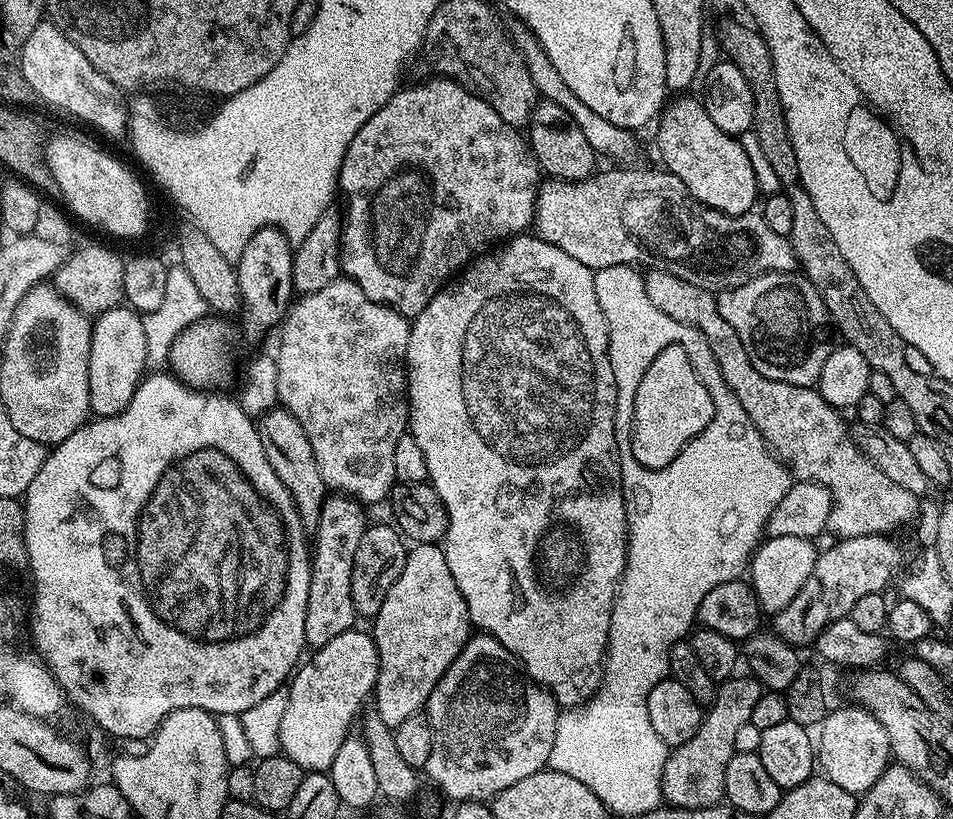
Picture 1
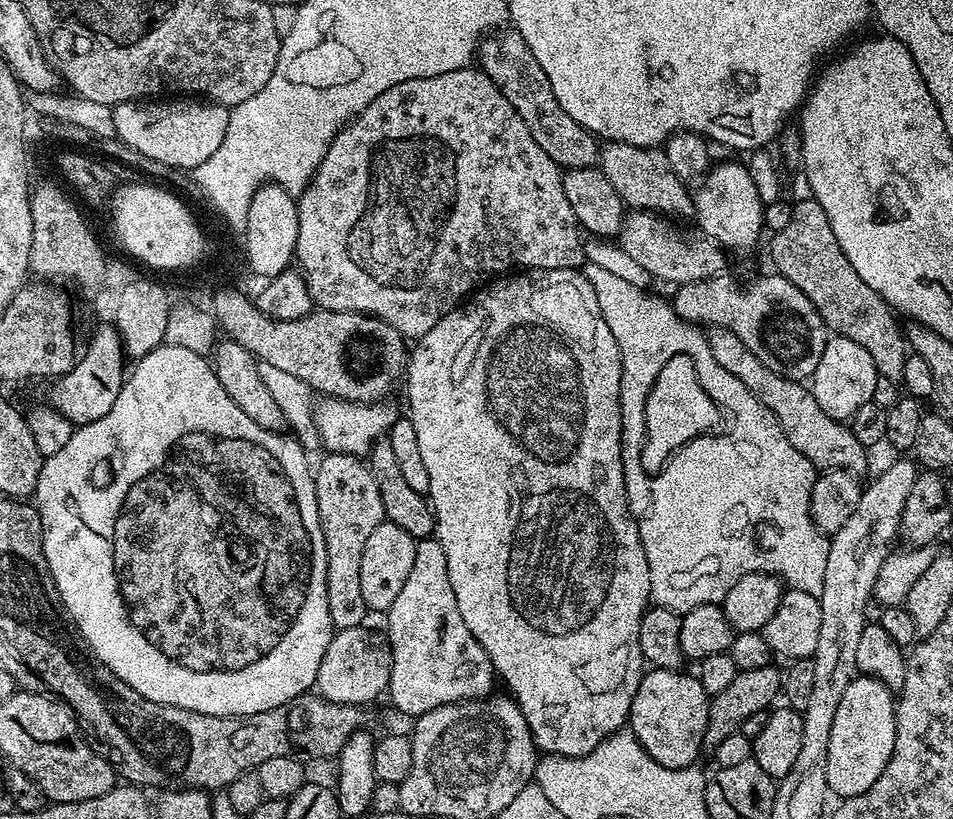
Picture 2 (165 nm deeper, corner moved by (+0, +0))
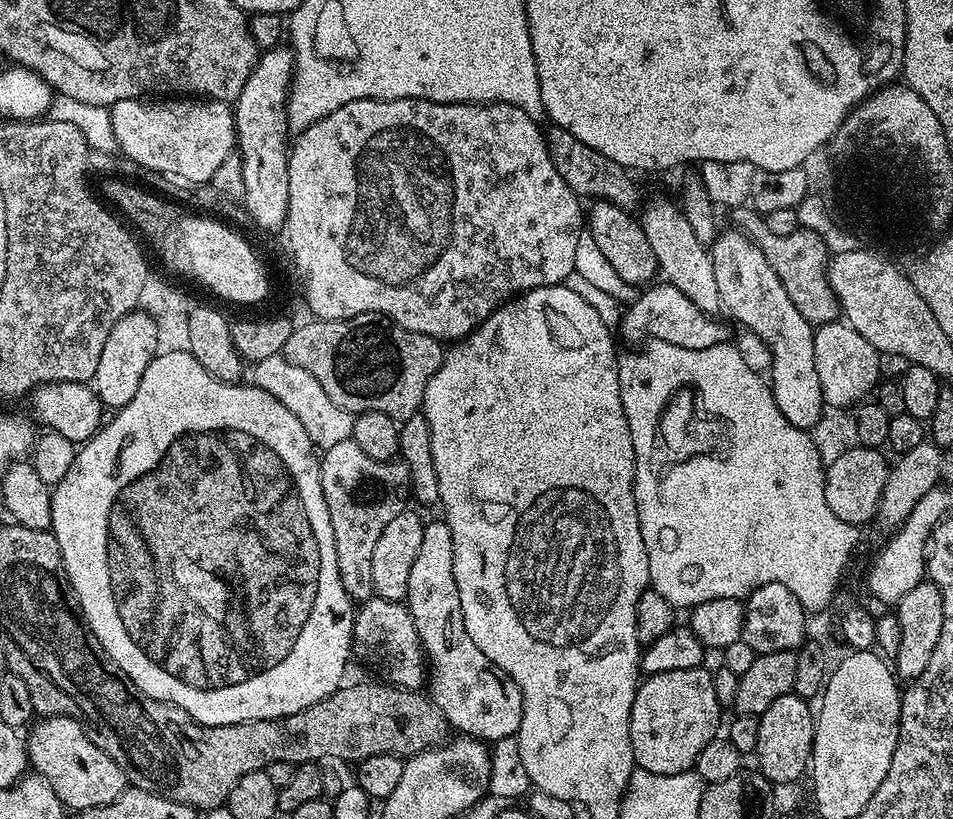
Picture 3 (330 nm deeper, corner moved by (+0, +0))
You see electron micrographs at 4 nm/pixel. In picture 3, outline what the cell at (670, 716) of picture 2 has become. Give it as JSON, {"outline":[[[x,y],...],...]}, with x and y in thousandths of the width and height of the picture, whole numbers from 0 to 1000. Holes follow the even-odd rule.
{"outline":[[[736,813],[686,823],[668,839],[659,888],[667,937],[682,940],[682,945],[716,945],[729,939],[737,916],[757,893],[758,866],[749,847],[747,821],[741,817]]]}

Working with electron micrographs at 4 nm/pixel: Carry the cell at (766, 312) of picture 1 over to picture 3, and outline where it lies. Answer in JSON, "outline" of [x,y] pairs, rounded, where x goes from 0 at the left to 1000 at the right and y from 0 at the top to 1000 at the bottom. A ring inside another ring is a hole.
{"outline":[[[688,344],[677,350],[662,371],[654,377],[648,405],[659,415],[679,418],[683,414],[703,418],[720,427],[741,427],[750,420],[759,420],[765,414],[764,405],[751,392],[750,385],[732,379],[716,354],[706,347]]]}

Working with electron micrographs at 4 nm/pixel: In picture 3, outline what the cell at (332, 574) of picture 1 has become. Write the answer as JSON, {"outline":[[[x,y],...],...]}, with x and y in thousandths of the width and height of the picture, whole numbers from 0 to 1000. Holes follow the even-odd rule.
{"outline":[[[365,536],[347,545],[335,558],[336,587],[338,603],[342,608],[342,618],[346,623],[346,637],[350,642],[350,672],[355,676],[355,701],[359,706],[359,716],[370,735],[387,733],[392,726],[391,683],[392,665],[401,647],[414,630],[426,624],[430,611],[430,592],[428,590],[428,570],[416,562],[398,562],[388,559],[371,538]]]}

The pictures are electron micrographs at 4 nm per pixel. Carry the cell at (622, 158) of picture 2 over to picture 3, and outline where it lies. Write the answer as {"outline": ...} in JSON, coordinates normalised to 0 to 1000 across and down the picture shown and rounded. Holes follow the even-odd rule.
{"outline":[[[688,244],[676,264],[671,265],[671,271],[676,277],[682,302],[686,304],[686,315],[692,336],[700,346],[706,347],[732,379],[744,383],[751,383],[757,380],[758,372],[753,364],[753,344],[749,344],[749,325],[744,304],[732,295],[728,287],[727,277],[721,271],[715,255],[704,249],[701,244]]]}

